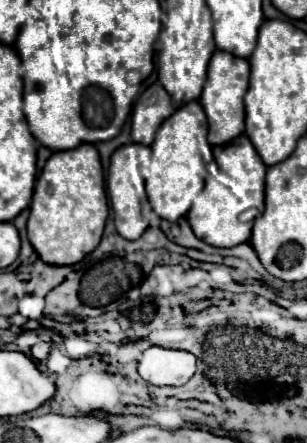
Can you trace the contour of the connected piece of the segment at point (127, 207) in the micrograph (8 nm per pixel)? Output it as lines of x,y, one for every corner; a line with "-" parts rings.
124,144
112,154
106,188
108,188
110,204
114,210
114,224
118,234
126,240
138,240
142,232
148,228
148,222
152,216
152,208
144,190
144,178
138,166
138,144

